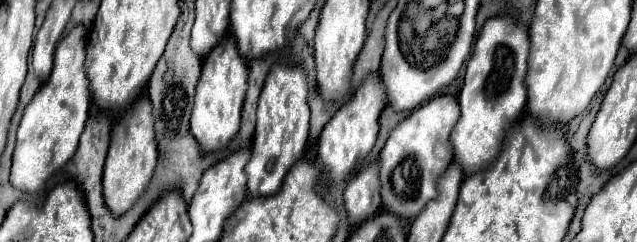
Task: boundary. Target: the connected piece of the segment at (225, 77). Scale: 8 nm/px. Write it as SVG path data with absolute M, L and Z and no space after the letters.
M227 37L223 39L223 43L215 47L215 51L211 51L211 55L207 55L207 59L203 59L203 71L197 83L195 107L191 113L191 135L197 139L203 153L227 147L229 141L237 135L241 125L245 91L247 91L247 63L239 55L235 39Z

